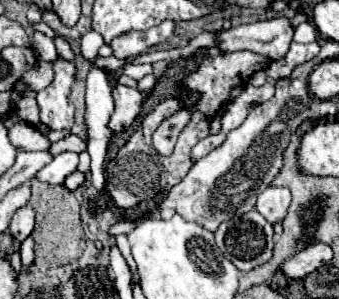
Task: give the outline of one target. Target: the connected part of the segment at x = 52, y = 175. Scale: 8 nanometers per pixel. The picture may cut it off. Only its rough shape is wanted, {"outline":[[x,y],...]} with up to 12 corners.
{"outline":[[63,152],[43,166],[35,178],[63,184],[77,170],[77,154]]}

